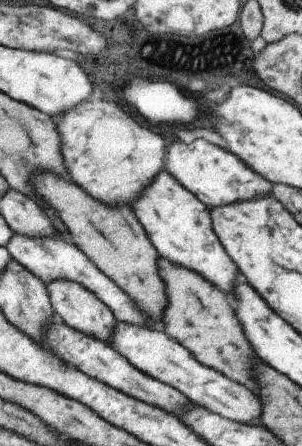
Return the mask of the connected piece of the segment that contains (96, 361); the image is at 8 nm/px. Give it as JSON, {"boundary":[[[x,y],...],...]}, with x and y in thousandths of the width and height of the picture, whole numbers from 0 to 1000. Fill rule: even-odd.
{"boundary":[[[202,717],[159,729],[159,738],[146,747],[146,760],[152,760],[159,778],[172,787],[185,787],[219,814],[248,825],[265,825],[265,832],[285,836],[285,841],[328,850],[338,859],[358,861],[358,868],[407,877],[417,886],[444,890],[444,895],[460,895],[510,913],[530,913],[530,917],[596,939],[609,930],[609,917],[629,917],[642,908],[619,886],[609,886],[609,879],[540,854],[510,850],[477,832],[464,832],[374,776],[318,760],[318,756],[298,756],[275,742],[252,742],[252,735],[232,733]]]}

